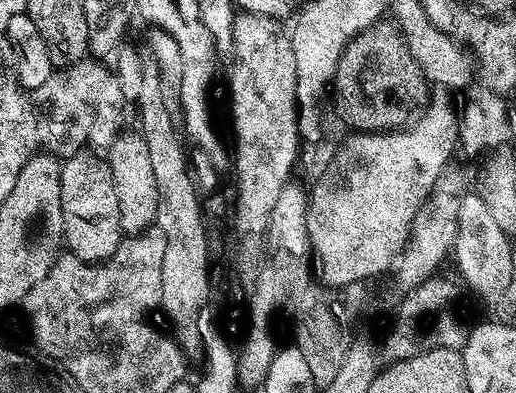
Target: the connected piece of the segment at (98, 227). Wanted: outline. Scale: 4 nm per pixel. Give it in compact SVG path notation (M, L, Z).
M79 152L62 162L61 211L64 213L63 239L69 253L82 262L102 264L118 250L124 235L120 224L112 172L105 157Z

